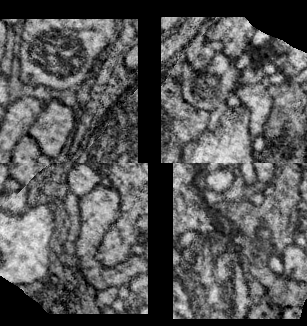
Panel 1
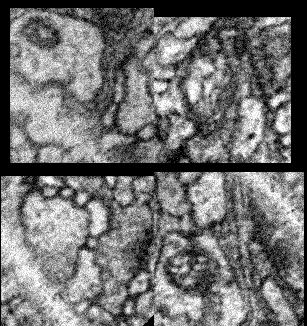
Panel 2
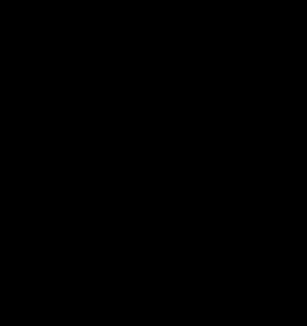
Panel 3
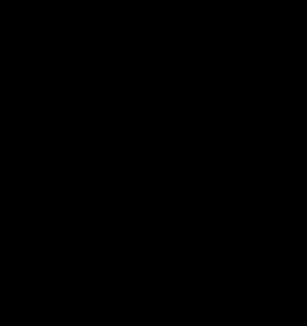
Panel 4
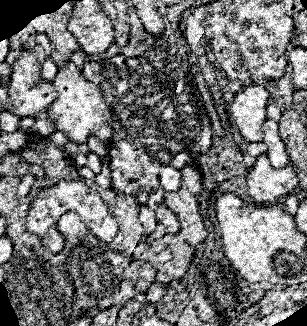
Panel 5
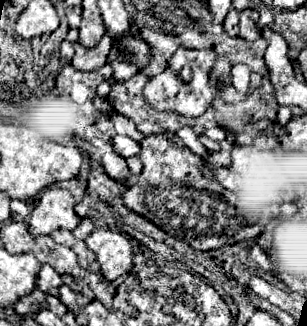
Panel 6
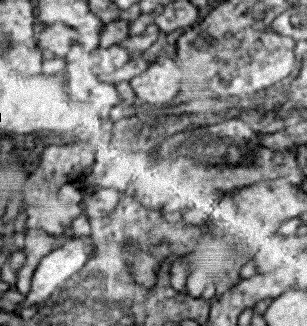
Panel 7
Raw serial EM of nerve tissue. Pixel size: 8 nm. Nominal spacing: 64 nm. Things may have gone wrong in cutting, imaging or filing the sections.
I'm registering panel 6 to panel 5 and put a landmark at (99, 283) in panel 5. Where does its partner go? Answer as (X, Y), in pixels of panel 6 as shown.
(122, 50)

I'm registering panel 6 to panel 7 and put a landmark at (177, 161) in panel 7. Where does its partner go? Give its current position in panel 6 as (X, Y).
(159, 188)

